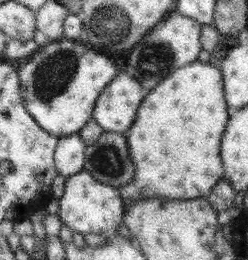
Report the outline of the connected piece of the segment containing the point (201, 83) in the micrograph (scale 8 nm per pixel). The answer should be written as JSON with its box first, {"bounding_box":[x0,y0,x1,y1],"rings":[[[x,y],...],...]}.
{"bounding_box":[118,60,231,210],"rings":[[[199,60],[170,73],[139,105],[133,126],[125,137],[129,142],[131,163],[136,166],[136,178],[118,189],[127,210],[144,198],[193,199],[206,197],[211,189],[224,178],[220,146],[231,111],[225,103],[222,72],[215,66]]]}

